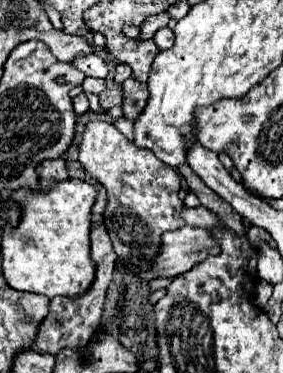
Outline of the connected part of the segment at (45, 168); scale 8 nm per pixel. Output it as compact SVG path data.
M44 159L38 167L38 177L40 177L40 185L48 187L50 181L60 181L60 179L68 179L66 173L66 165L62 159Z

